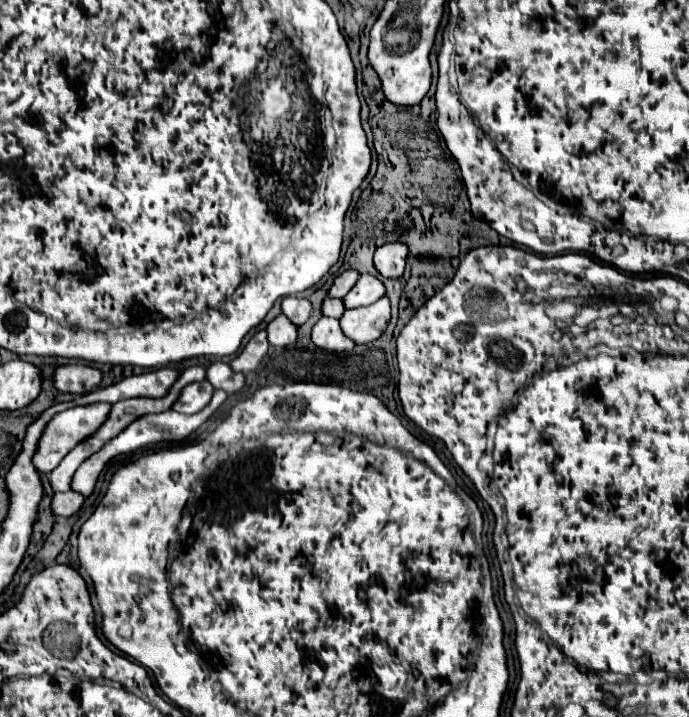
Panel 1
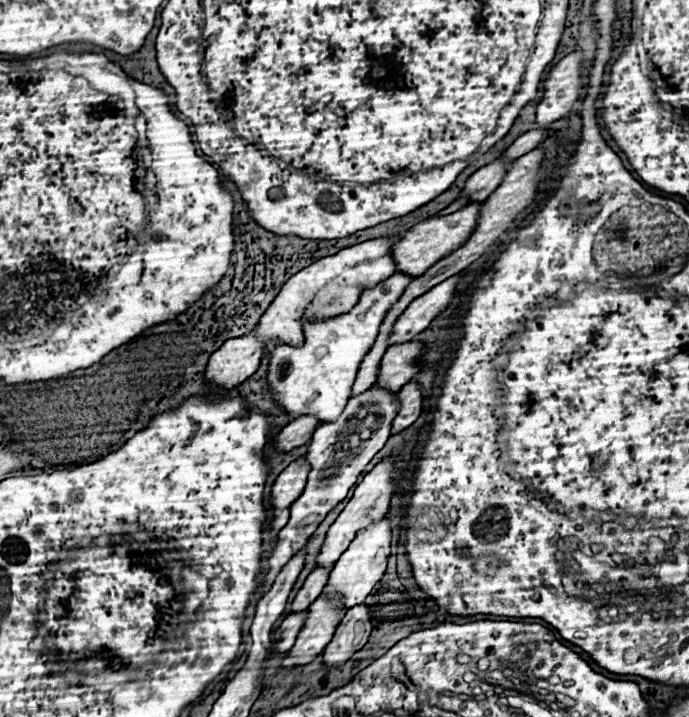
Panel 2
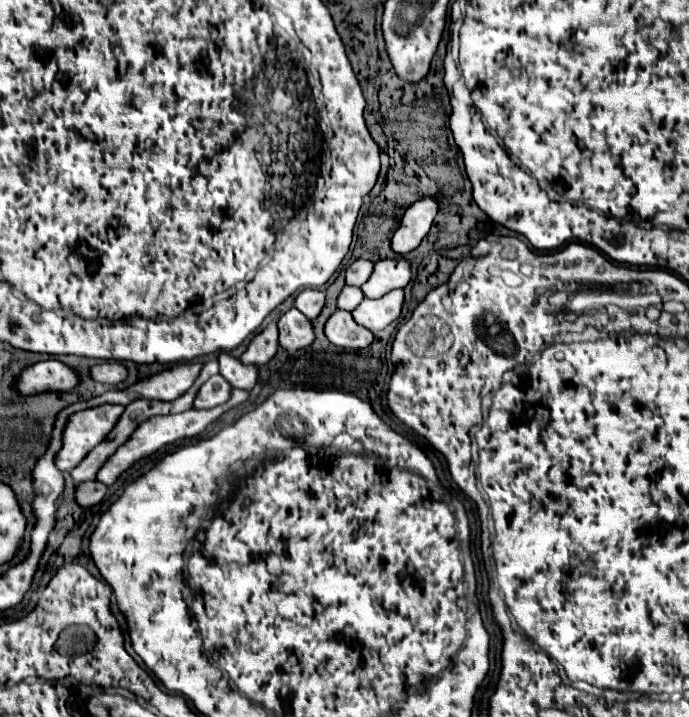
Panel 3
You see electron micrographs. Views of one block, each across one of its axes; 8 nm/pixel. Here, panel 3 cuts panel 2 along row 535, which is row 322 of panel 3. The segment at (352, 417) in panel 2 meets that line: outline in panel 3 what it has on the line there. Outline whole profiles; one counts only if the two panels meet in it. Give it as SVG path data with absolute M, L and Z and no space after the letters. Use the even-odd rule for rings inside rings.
M290 308L280 320L278 320L278 330L280 330L280 346L288 352L296 352L302 348L312 346L314 342L314 326L312 322L298 312L298 308Z

